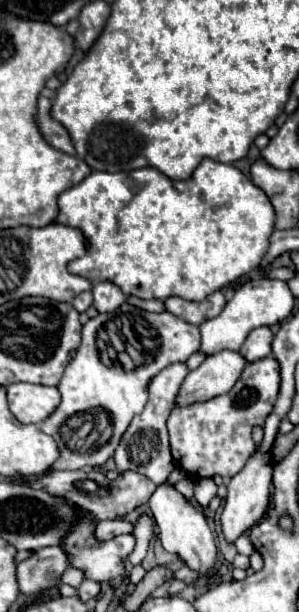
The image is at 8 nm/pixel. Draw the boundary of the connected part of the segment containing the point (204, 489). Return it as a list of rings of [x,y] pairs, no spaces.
[[[199,478],[195,481],[194,498],[200,505],[207,507],[217,494],[217,490],[218,486],[213,478]]]

